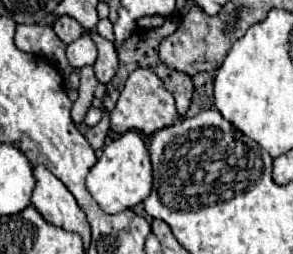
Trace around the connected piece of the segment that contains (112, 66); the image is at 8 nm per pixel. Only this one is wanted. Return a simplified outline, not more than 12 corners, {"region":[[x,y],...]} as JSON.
{"region":[[94,31],[98,47],[96,79],[106,85],[118,71],[118,55],[112,41]]}

